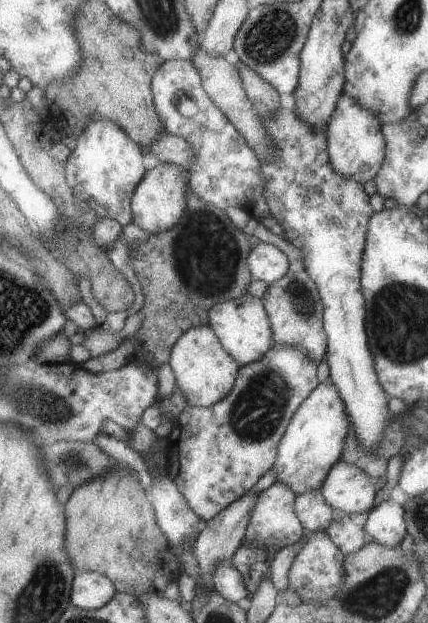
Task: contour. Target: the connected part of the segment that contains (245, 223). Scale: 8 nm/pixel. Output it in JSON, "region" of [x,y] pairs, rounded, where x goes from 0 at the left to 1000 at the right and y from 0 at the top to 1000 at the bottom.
{"region":[[[537,332],[528,340],[540,355],[579,379],[593,377],[614,388],[638,390],[678,411],[675,438],[650,453],[631,454],[619,474],[610,478],[640,525],[643,549],[708,555],[734,578],[745,581],[759,576],[766,565],[766,535],[757,518],[757,486],[743,456],[717,435],[715,409],[668,380],[659,382],[640,376],[640,371],[633,371],[607,352],[591,348],[589,342],[577,342],[572,335]]]}

